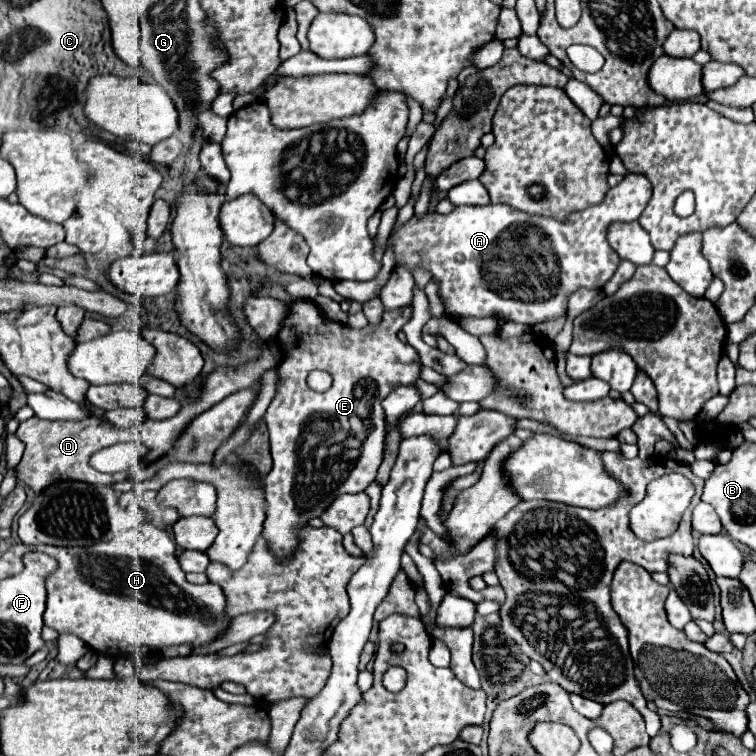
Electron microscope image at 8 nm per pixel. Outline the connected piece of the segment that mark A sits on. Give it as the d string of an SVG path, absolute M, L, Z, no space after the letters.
M628 174L616 188L610 188L604 202L590 206L582 212L570 214L566 222L554 218L528 216L510 206L486 204L486 206L456 206L450 214L426 212L424 216L412 216L400 228L392 228L388 242L394 252L396 268L404 266L408 272L422 268L430 272L438 284L438 296L444 302L444 310L456 322L462 318L500 316L510 322L534 326L540 322L540 314L564 314L568 296L586 286L602 288L618 268L620 256L606 242L606 228L610 222L634 222L640 218L652 196L652 184L646 176Z

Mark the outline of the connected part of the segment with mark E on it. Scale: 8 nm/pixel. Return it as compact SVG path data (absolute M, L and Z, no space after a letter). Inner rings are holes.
M276 284L266 286L258 296L272 296L290 304L288 316L284 318L282 328L278 332L278 342L284 350L284 360L280 366L280 386L272 404L264 414L268 430L272 430L270 450L274 458L272 472L264 478L266 490L264 536L276 556L288 556L296 550L298 544L294 532L300 526L304 526L310 518L318 518L330 506L336 494L362 492L376 478L378 466L382 464L384 456L384 434L386 434L382 400L398 386L410 386L420 378L420 356L410 344L400 342L396 336L398 330L408 322L410 308L384 312L382 322L374 330L372 326L354 330L350 326L342 326L338 322L324 318L314 302L292 298L290 294L286 294L284 288ZM316 368L326 370L332 376L334 382L328 392L314 392L308 388L306 376Z

